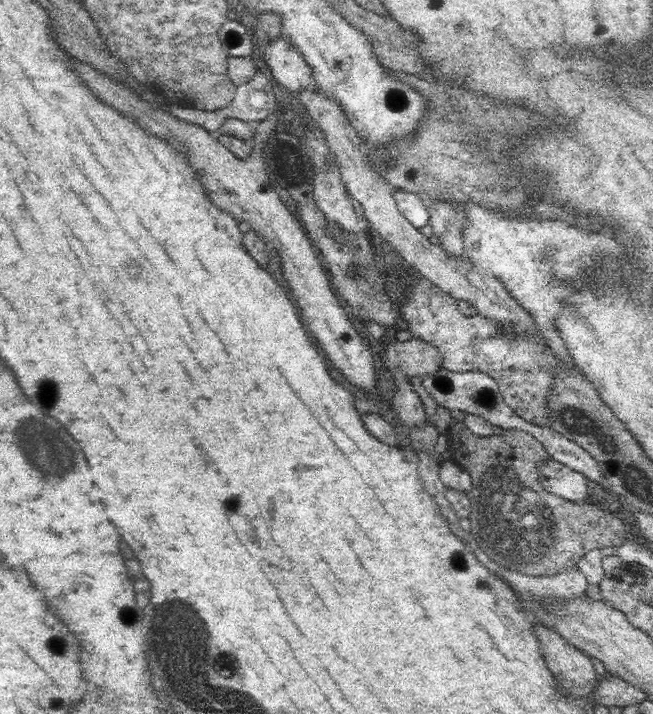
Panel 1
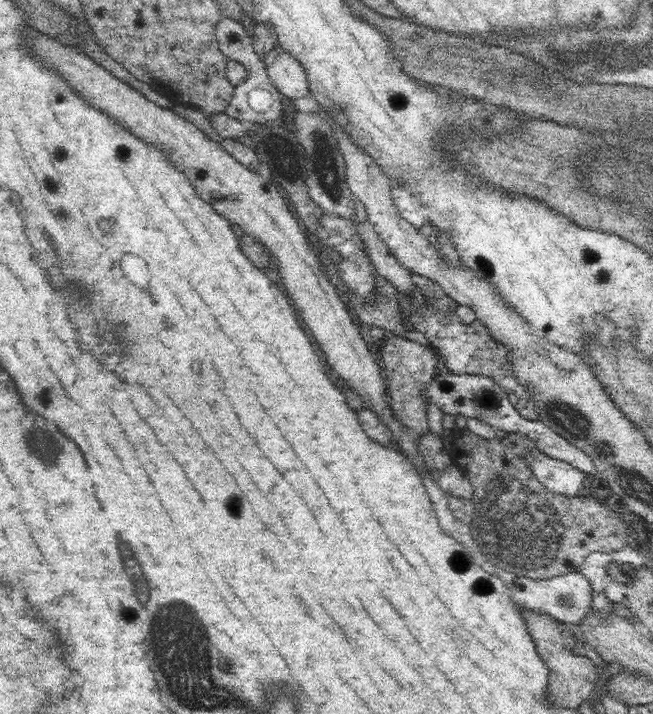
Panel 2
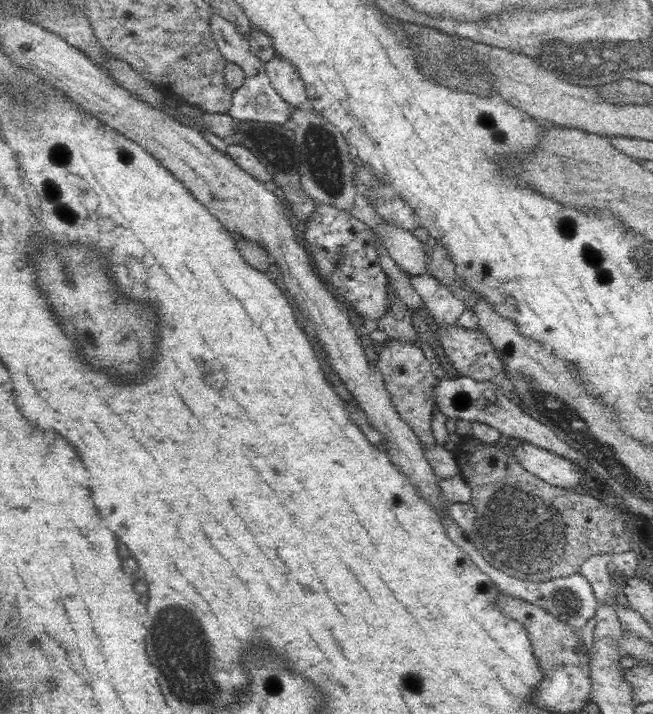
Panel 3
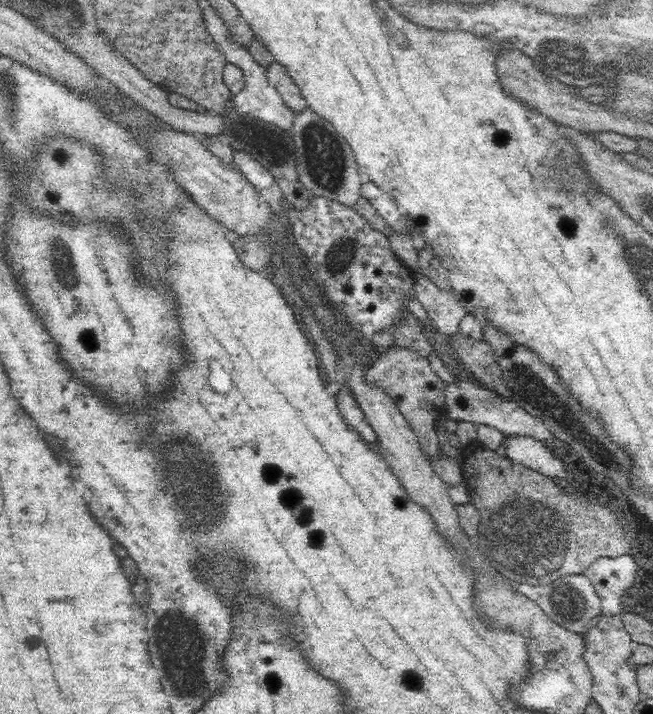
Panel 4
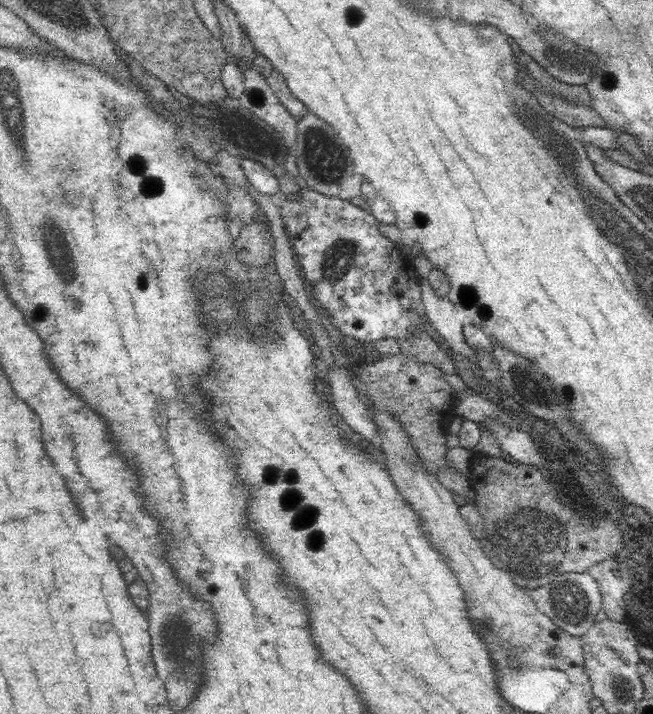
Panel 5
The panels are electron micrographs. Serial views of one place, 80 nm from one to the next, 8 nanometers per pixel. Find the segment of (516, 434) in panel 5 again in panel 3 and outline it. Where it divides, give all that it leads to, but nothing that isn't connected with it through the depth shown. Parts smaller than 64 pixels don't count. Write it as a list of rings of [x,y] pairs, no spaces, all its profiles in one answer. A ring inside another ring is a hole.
[[[530,442],[514,446],[514,457],[538,480],[565,489],[578,489],[582,469],[576,462]]]

